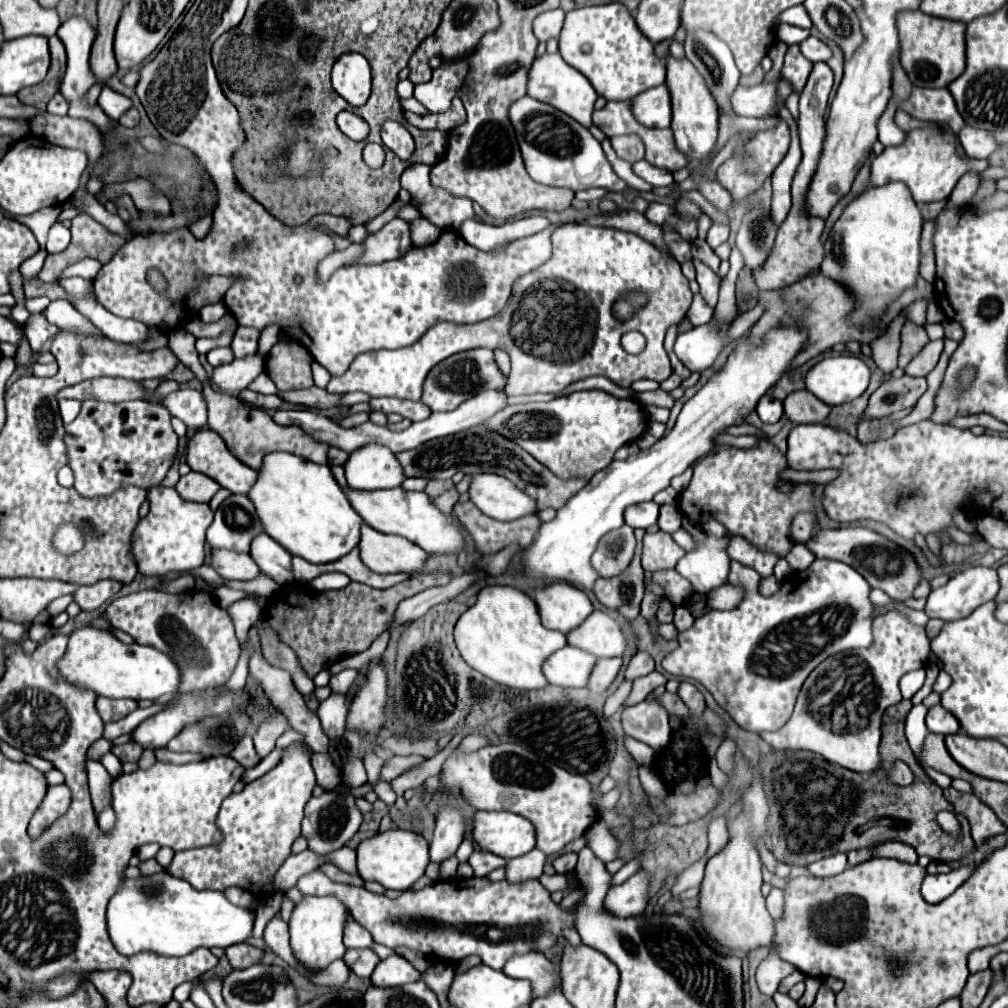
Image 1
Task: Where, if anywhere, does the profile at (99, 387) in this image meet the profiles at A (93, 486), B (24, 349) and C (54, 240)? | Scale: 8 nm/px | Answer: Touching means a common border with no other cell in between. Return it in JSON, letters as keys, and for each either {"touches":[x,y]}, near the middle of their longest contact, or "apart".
{"A":{"touches":[113,401]},"B":"apart","C":"apart"}

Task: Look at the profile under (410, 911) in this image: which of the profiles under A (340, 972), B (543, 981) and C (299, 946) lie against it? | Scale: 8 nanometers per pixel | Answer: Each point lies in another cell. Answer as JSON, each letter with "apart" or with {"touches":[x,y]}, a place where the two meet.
{"A":"apart","B":{"touches":[523,952]},"C":{"touches":[333,895]}}

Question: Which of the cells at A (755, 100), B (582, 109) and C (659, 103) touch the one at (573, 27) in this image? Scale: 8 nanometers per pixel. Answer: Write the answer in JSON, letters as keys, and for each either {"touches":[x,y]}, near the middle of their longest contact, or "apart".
{"A":"apart","B":{"touches":[583,75]},"C":{"touches":[648,89]}}

